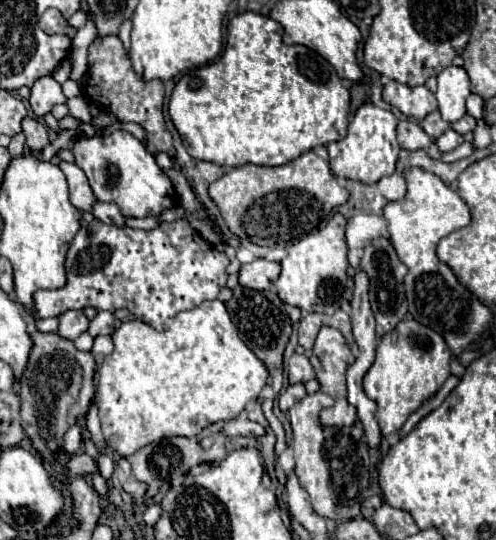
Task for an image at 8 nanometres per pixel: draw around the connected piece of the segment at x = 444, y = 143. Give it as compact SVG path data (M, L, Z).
M446 130L436 142L438 142L438 148L440 148L442 152L450 152L450 150L454 150L458 144L462 144L464 138L462 138L462 134L458 134L458 132L454 132L454 130Z

